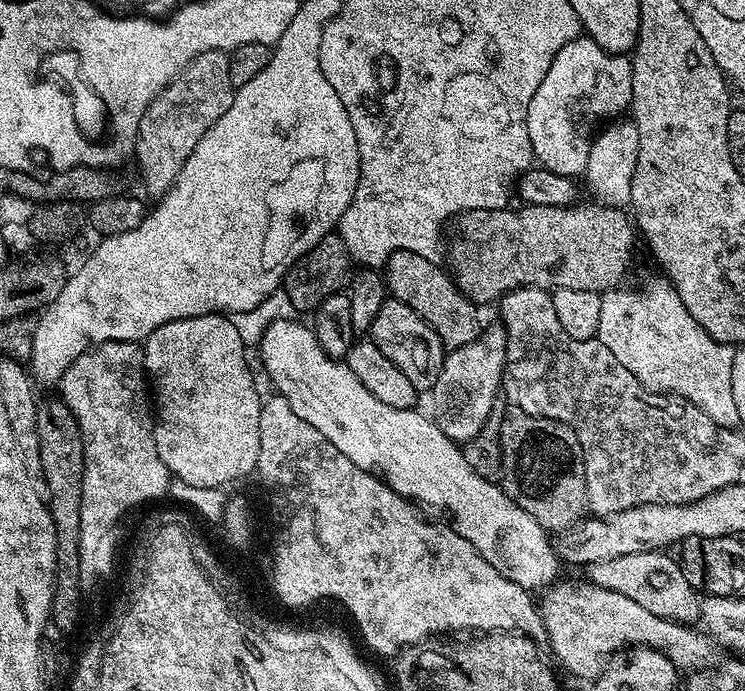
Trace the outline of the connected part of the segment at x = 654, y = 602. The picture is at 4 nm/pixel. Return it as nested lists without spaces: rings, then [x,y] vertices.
[[[664,550],[654,552],[635,552],[634,554],[622,554],[618,558],[598,560],[587,565],[587,579],[600,588],[614,590],[618,594],[626,594],[638,606],[650,610],[650,614],[658,614],[667,620],[675,620],[677,623],[692,624],[699,621],[702,616],[702,600],[697,589],[686,582],[679,563],[668,557]]]

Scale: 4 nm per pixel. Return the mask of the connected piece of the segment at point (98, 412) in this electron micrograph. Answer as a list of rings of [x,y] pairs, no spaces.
[[[108,340],[83,352],[69,366],[58,385],[59,395],[77,420],[85,450],[85,474],[82,482],[81,533],[78,534],[80,583],[96,584],[112,572],[116,564],[116,547],[120,544],[120,523],[131,508],[156,500],[169,491],[170,473],[158,458],[154,442],[154,408],[150,403],[150,384],[144,370],[144,353],[139,343]]]

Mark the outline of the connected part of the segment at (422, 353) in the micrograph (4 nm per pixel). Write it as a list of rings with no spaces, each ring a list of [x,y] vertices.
[[[395,298],[385,299],[384,305],[374,316],[370,339],[406,378],[410,378],[410,383],[416,387],[417,393],[424,394],[432,389],[434,382],[438,382],[438,374],[444,365],[446,349],[444,343],[438,338],[438,334],[426,321],[406,302]]]

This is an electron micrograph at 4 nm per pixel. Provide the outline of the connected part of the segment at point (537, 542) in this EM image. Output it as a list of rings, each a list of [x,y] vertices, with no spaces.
[[[275,320],[258,345],[264,368],[276,387],[273,389],[284,396],[286,402],[290,402],[294,414],[298,414],[298,418],[304,422],[310,422],[314,430],[326,434],[326,438],[330,438],[330,442],[334,442],[334,446],[338,446],[338,450],[342,450],[350,462],[369,470],[375,469],[399,496],[412,502],[421,500],[424,504],[445,508],[456,519],[456,531],[472,543],[474,550],[478,550],[478,554],[482,554],[482,558],[486,558],[486,562],[490,562],[498,574],[510,578],[510,582],[529,590],[542,590],[551,585],[559,577],[556,575],[560,572],[562,561],[554,544],[548,541],[549,533],[544,527],[533,516],[526,514],[522,506],[514,503],[499,483],[474,474],[466,462],[461,445],[446,438],[435,419],[428,417],[427,420],[420,410],[394,410],[394,406],[378,402],[378,398],[374,398],[374,394],[370,394],[370,390],[366,390],[366,386],[354,378],[347,363],[325,354],[322,346],[318,346],[318,338],[312,333],[311,327],[307,323],[299,324],[298,320]]]

